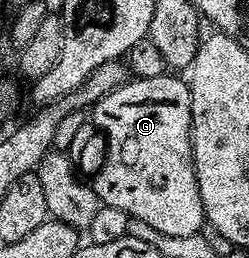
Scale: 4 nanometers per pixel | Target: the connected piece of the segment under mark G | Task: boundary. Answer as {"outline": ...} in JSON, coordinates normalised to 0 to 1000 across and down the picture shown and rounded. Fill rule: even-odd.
{"outline":[[[671,279],[606,302],[514,310],[482,341],[434,357],[434,372],[418,372],[398,395],[378,399],[369,469],[382,488],[394,488],[426,516],[426,616],[418,620],[418,651],[402,651],[402,667],[373,678],[369,717],[378,740],[394,752],[394,775],[406,795],[482,806],[482,822],[514,822],[526,845],[578,853],[578,868],[610,868],[610,884],[627,884],[627,899],[659,899],[659,915],[771,915],[815,888],[811,876],[827,860],[827,826],[803,775],[803,729],[787,713],[787,651],[779,647],[779,609],[771,605],[771,543],[763,539],[771,388],[763,384],[763,337],[735,306],[727,318],[723,306],[695,302],[695,295],[715,298],[695,283]]]}

